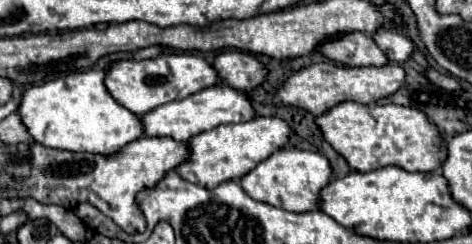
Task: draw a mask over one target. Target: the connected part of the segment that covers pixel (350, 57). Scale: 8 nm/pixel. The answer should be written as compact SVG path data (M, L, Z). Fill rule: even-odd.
M349 33L337 41L319 47L319 53L349 67L383 67L389 63L387 55L367 33Z

